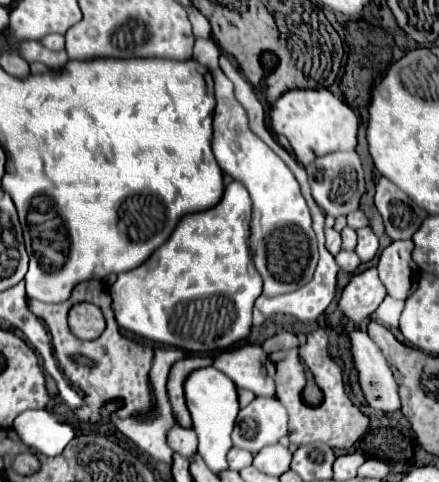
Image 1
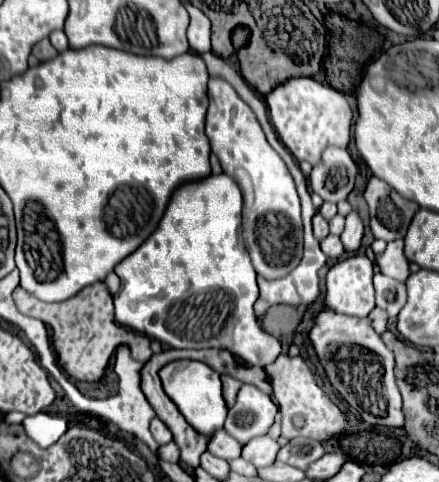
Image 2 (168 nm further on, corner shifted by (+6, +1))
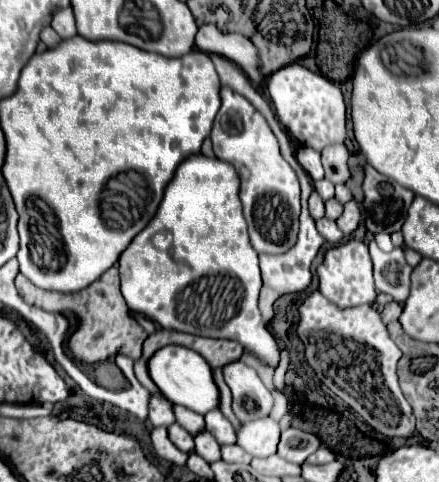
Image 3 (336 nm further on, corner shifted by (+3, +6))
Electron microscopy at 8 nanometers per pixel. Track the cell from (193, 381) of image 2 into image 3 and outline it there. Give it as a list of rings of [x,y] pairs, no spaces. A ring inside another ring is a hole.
[[[164,346],[154,352],[154,356],[148,360],[148,374],[152,382],[160,388],[162,396],[166,396],[170,402],[192,408],[200,414],[206,414],[208,410],[218,406],[218,388],[212,380],[212,370],[208,362],[194,350],[184,346]]]

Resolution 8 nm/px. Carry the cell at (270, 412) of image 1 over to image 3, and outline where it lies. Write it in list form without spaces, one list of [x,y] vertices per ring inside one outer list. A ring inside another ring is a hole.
[[[242,360],[222,366],[224,382],[232,390],[232,410],[240,422],[264,418],[272,410],[272,394],[266,390],[258,374]]]

